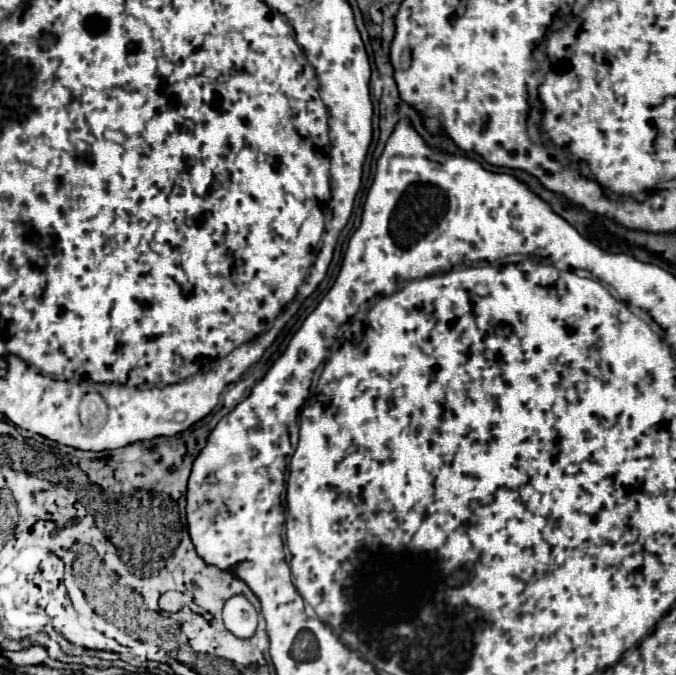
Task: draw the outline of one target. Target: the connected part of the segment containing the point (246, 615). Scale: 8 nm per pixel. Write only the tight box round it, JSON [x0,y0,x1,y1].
[224,597,258,637]

